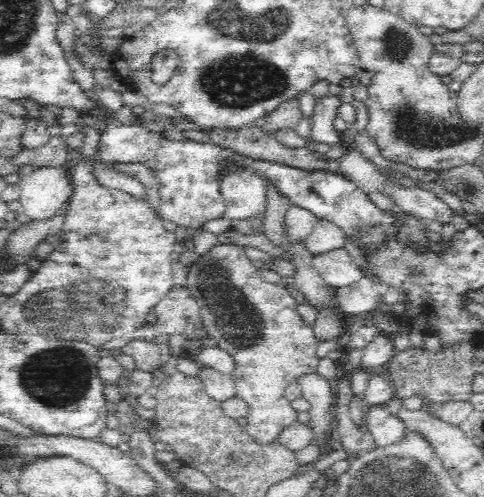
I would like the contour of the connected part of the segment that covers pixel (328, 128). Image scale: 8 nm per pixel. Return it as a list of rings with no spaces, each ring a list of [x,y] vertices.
[[[324,96],[316,100],[311,116],[311,134],[306,141],[329,145],[337,141],[338,132],[334,129],[334,119],[340,104],[338,96]]]

